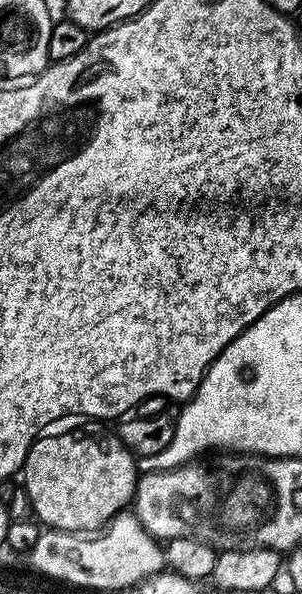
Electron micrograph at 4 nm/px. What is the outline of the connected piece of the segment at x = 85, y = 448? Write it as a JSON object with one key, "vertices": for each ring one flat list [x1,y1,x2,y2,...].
{"vertices":[[94,421,82,426,86,427,78,427,75,431,62,431,59,435,43,434,42,438,32,445,32,449,28,449,26,464,20,472,20,483,31,499,33,518,43,528,94,533,133,504,134,490,140,474,136,456,118,440,113,430,105,431,102,428,105,426]]}

